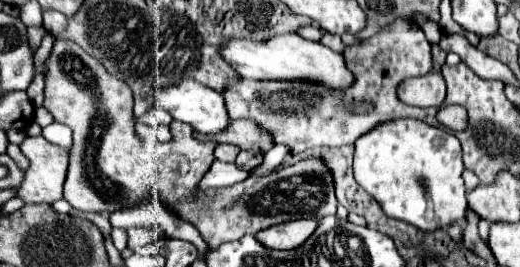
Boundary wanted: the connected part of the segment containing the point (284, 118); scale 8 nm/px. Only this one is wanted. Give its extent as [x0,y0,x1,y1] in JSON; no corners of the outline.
[223,19,447,155]

